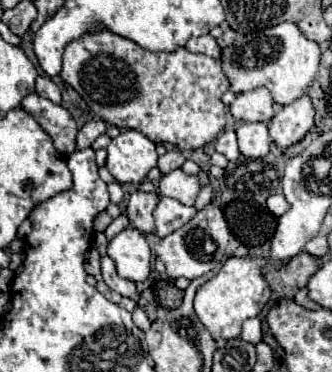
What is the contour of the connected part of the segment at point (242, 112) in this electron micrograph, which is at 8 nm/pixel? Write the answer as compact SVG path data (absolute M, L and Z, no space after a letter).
M265 87L239 93L229 105L229 111L239 121L271 121L275 115L271 93Z

